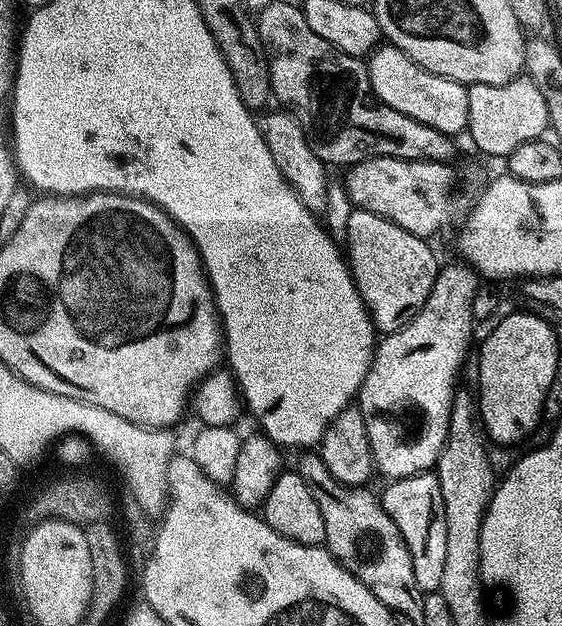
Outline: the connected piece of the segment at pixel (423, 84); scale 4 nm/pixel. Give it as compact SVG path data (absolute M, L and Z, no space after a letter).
M387 42L376 47L370 53L366 61L367 77L371 80L371 91L375 93L381 104L421 122L425 126L433 126L433 130L444 132L449 137L458 137L457 134L466 129L467 126L467 89L455 80L450 80L444 76L438 76L432 72L427 72L420 64L415 64L407 57L405 52L396 48L394 44Z

